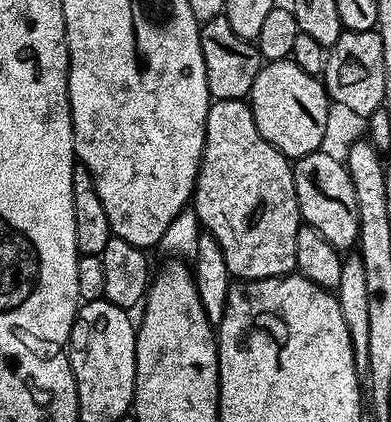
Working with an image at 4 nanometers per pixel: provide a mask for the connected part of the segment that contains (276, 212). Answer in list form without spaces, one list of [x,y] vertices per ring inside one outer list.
[[[245,100],[214,101],[208,111],[206,138],[198,178],[192,194],[192,208],[201,228],[216,239],[227,260],[231,278],[259,281],[284,277],[296,269],[296,231],[300,224],[294,170],[291,162],[272,143],[260,135],[254,116]]]

